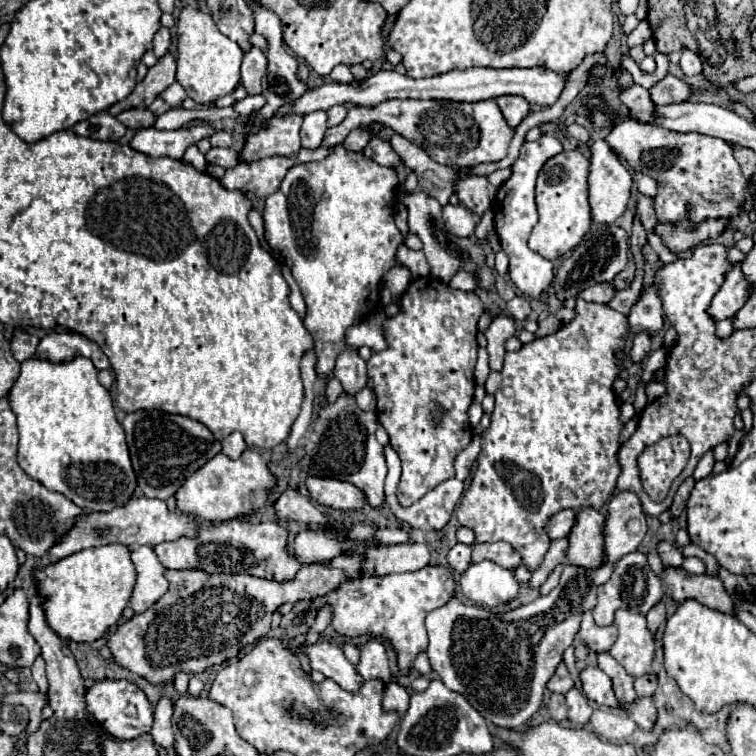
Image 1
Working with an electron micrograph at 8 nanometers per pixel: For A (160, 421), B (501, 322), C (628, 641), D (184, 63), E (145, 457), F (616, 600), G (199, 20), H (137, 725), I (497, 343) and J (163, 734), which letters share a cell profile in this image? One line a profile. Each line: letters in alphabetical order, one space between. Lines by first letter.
A E
B I
C
D G
F
H
J

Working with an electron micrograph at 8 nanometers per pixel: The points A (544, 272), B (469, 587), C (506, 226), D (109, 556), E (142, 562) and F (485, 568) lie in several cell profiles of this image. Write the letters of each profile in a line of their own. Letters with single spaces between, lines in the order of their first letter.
A C
B F
D
E

